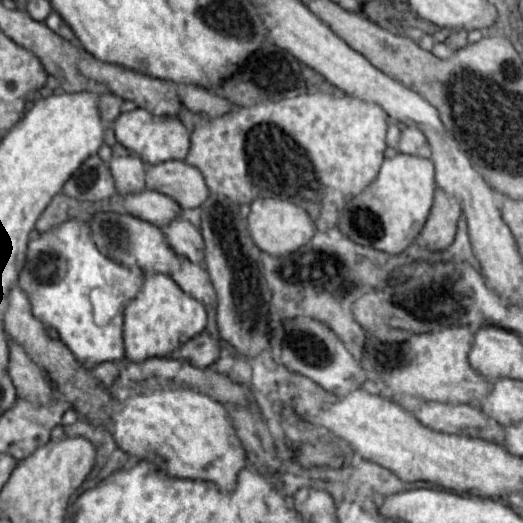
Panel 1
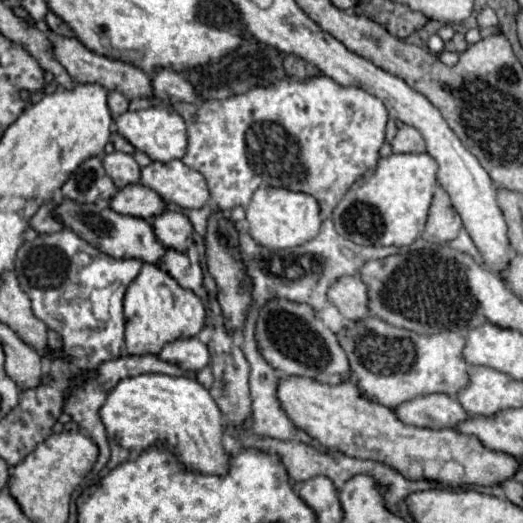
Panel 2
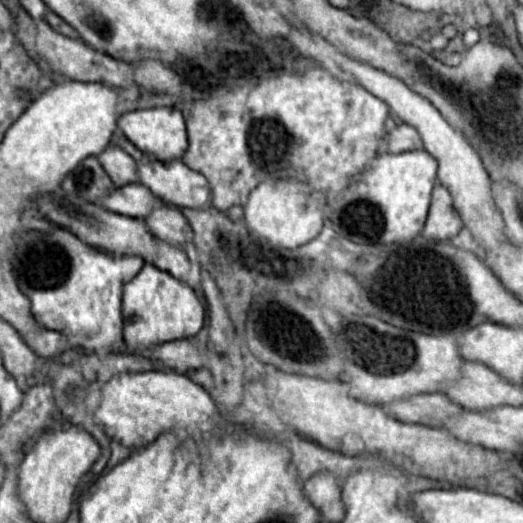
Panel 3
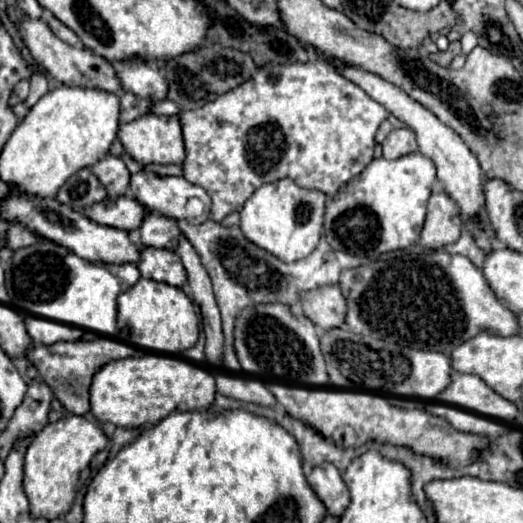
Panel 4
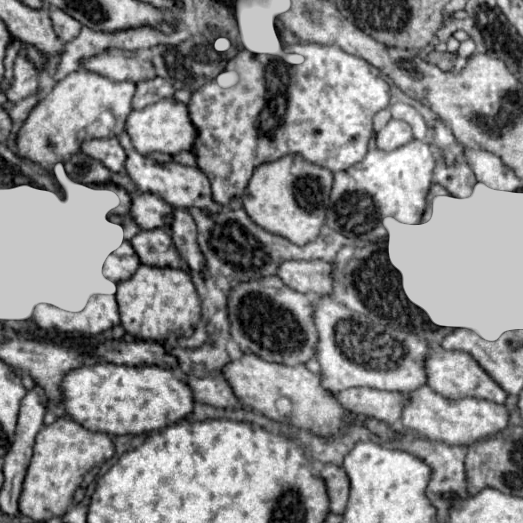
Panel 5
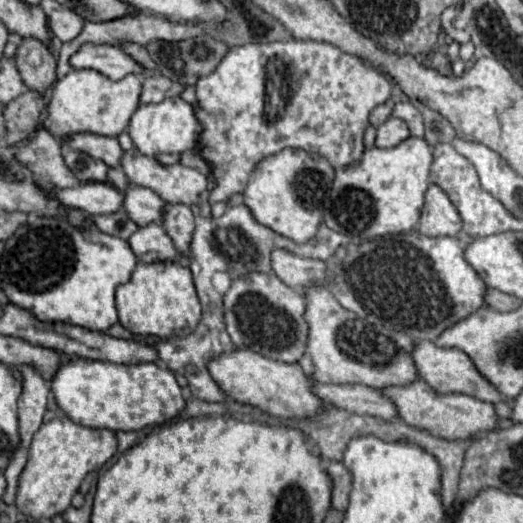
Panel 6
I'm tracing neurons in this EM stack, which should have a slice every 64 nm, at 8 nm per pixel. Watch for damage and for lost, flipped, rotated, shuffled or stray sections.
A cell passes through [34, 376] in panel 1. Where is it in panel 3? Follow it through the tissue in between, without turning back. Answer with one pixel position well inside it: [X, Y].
[18, 358]

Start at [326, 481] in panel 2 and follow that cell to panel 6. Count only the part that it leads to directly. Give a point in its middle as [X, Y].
[342, 486]

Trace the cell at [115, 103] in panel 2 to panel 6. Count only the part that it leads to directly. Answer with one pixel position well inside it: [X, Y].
[156, 87]

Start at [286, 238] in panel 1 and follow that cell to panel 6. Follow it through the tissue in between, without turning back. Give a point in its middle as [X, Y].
[288, 193]

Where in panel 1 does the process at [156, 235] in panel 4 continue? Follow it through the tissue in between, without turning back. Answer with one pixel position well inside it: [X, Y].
[186, 241]

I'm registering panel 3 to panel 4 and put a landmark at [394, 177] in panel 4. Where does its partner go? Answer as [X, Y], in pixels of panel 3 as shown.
[396, 170]

